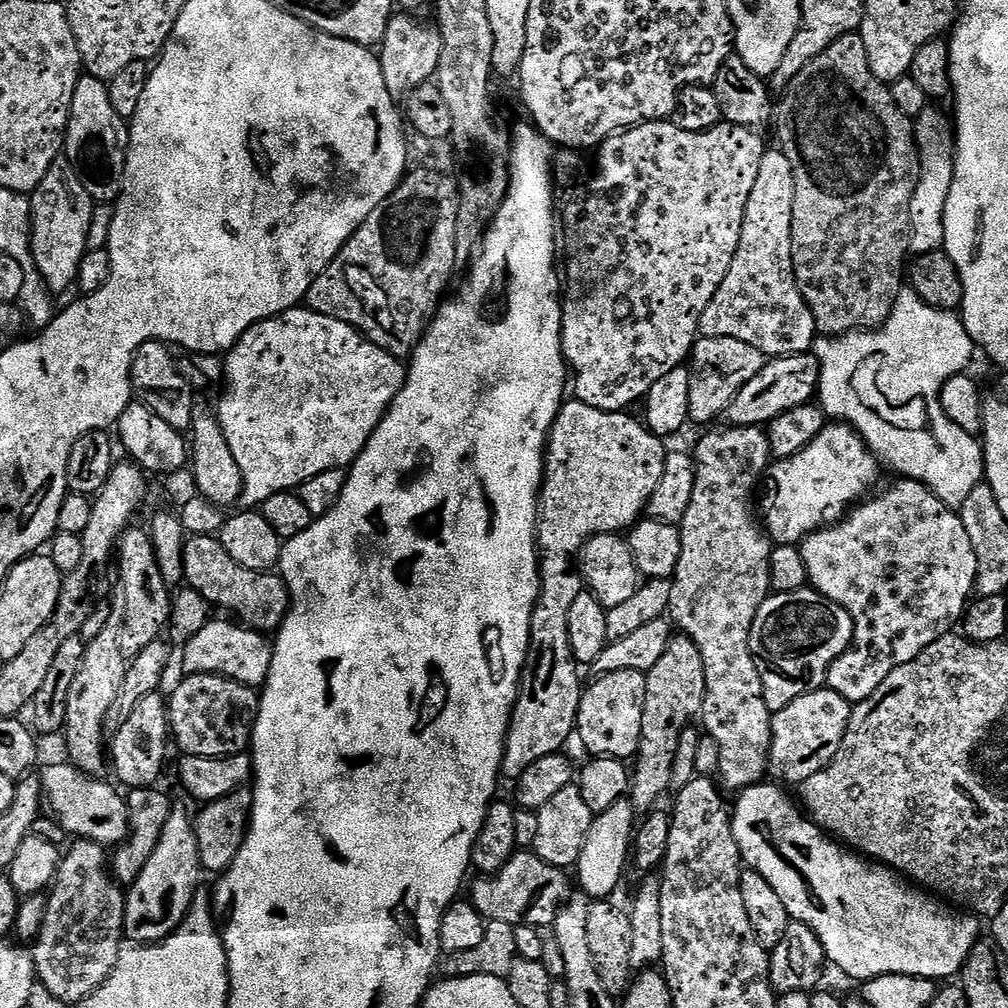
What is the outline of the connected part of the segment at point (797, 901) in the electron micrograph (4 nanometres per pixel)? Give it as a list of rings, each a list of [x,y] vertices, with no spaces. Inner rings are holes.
[[[768,783],[752,784],[750,787],[743,789],[735,797],[735,800],[737,799],[736,812],[734,808],[730,816],[730,830],[738,842],[741,861],[751,871],[762,874],[762,878],[766,878],[766,882],[770,882],[770,886],[774,886],[774,891],[777,892],[778,898],[782,898],[789,917],[795,923],[805,924],[806,926],[810,926],[810,930],[814,930],[814,934],[822,942],[824,955],[829,965],[837,964],[846,975],[853,976],[857,982],[873,980],[879,976],[921,976],[927,980],[944,982],[943,980],[947,976],[953,975],[952,977],[955,977],[963,969],[970,950],[982,936],[982,932],[980,932],[981,921],[975,915],[969,914],[967,911],[961,910],[959,907],[937,898],[935,895],[929,894],[925,889],[917,886],[915,883],[909,882],[899,872],[879,862],[873,862],[871,859],[865,858],[863,855],[857,854],[847,847],[841,846],[835,839],[825,835],[817,824],[812,823],[811,819],[798,807],[797,801],[795,799],[792,801],[783,792],[783,790],[785,791],[783,787],[780,787],[781,789],[775,788],[774,785]]]

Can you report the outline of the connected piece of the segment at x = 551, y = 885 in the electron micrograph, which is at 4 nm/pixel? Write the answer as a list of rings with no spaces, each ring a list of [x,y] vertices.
[[[531,850],[517,851],[515,856],[511,856],[506,862],[506,866],[502,866],[502,870],[494,876],[480,876],[477,884],[473,886],[470,899],[472,905],[478,910],[478,914],[484,916],[485,921],[497,920],[498,922],[506,922],[510,925],[525,924],[531,928],[541,930],[547,929],[556,921],[556,916],[560,909],[569,903],[568,895],[571,894],[572,888],[574,892],[574,884],[568,881],[569,873],[562,868],[555,868],[546,862],[542,862],[542,858],[538,858],[536,853]]]

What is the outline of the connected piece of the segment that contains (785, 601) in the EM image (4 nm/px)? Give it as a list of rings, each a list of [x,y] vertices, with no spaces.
[[[811,587],[790,594],[769,595],[750,630],[750,654],[762,678],[769,712],[780,712],[794,698],[825,687],[830,666],[852,645],[853,634],[854,622],[848,611]]]

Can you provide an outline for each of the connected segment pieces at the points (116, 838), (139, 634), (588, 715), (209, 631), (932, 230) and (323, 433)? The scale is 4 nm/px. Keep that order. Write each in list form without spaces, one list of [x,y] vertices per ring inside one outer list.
[[[71,762],[63,763],[50,765],[38,776],[43,788],[43,799],[48,808],[52,807],[51,815],[69,837],[92,840],[95,844],[105,846],[120,844],[132,831],[127,799],[116,793],[115,783],[107,784],[104,778],[93,778]]]
[[[130,526],[120,535],[118,545],[118,564],[120,560],[120,596],[124,599],[124,629],[122,629],[122,654],[125,658],[136,656],[150,642],[165,635],[170,618],[172,592],[170,585],[162,578],[154,554],[152,537],[149,529]]]
[[[618,670],[605,676],[597,675],[592,685],[583,689],[580,697],[580,709],[576,719],[578,740],[584,743],[584,748],[593,757],[613,756],[616,760],[627,761],[635,757],[640,745],[642,734],[642,710],[646,706],[646,675],[638,670]]]
[[[219,618],[209,620],[206,626],[202,626],[200,633],[194,634],[194,638],[190,638],[190,642],[182,646],[185,668],[183,671],[190,676],[194,674],[225,676],[242,682],[247,688],[263,689],[270,674],[273,641],[263,632],[257,632],[243,623],[228,620]]]
[[[929,106],[920,116],[915,117],[916,147],[920,149],[920,181],[918,190],[914,190],[914,202],[910,202],[910,222],[912,223],[912,252],[935,252],[944,246],[944,211],[946,210],[946,198],[950,194],[952,179],[956,176],[956,137],[954,124],[936,109]]]
[[[307,306],[288,308],[282,314],[271,316],[268,320],[250,326],[250,330],[246,330],[246,334],[242,334],[242,338],[233,346],[232,351],[227,353],[222,384],[224,397],[221,398],[220,405],[217,403],[214,408],[216,417],[222,426],[222,434],[226,434],[226,442],[230,442],[230,450],[238,462],[238,470],[242,470],[243,503],[248,506],[262,506],[266,502],[266,498],[279,492],[299,489],[300,485],[306,483],[310,478],[314,478],[314,474],[322,474],[322,470],[347,469],[359,458],[366,442],[372,437],[385,414],[388,413],[388,408],[394,402],[394,398],[404,389],[405,375],[405,365],[397,357],[382,350],[377,344],[371,344],[362,333],[351,328],[346,322],[342,322],[338,318],[330,318],[326,314],[313,312]]]

